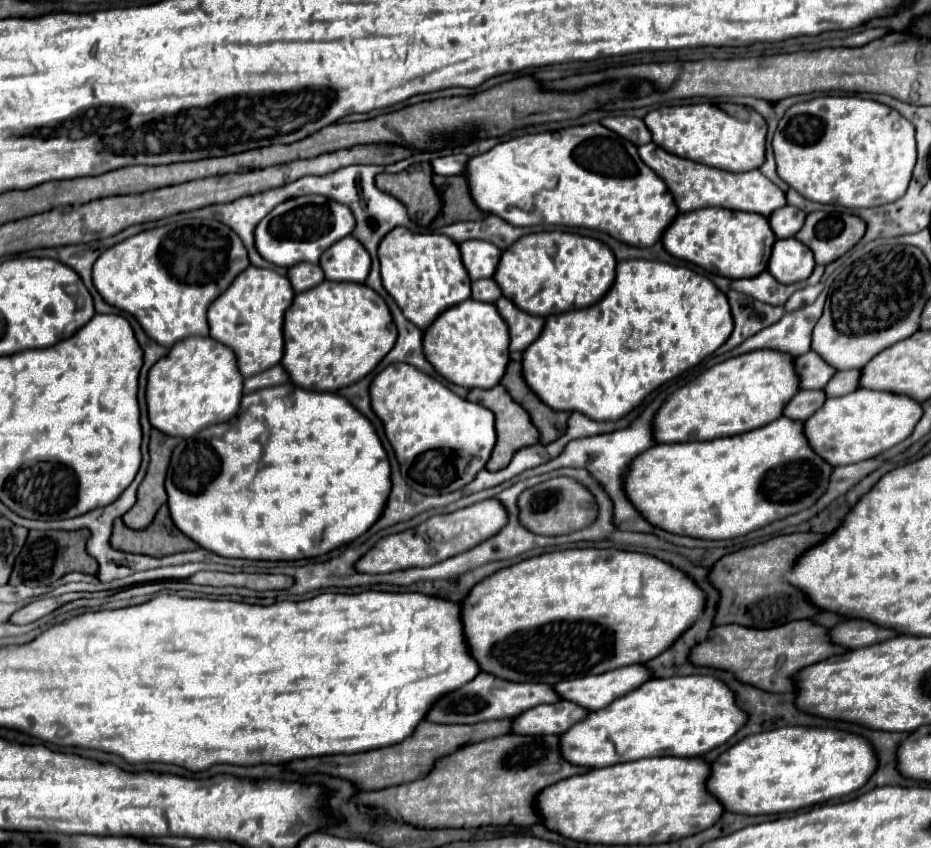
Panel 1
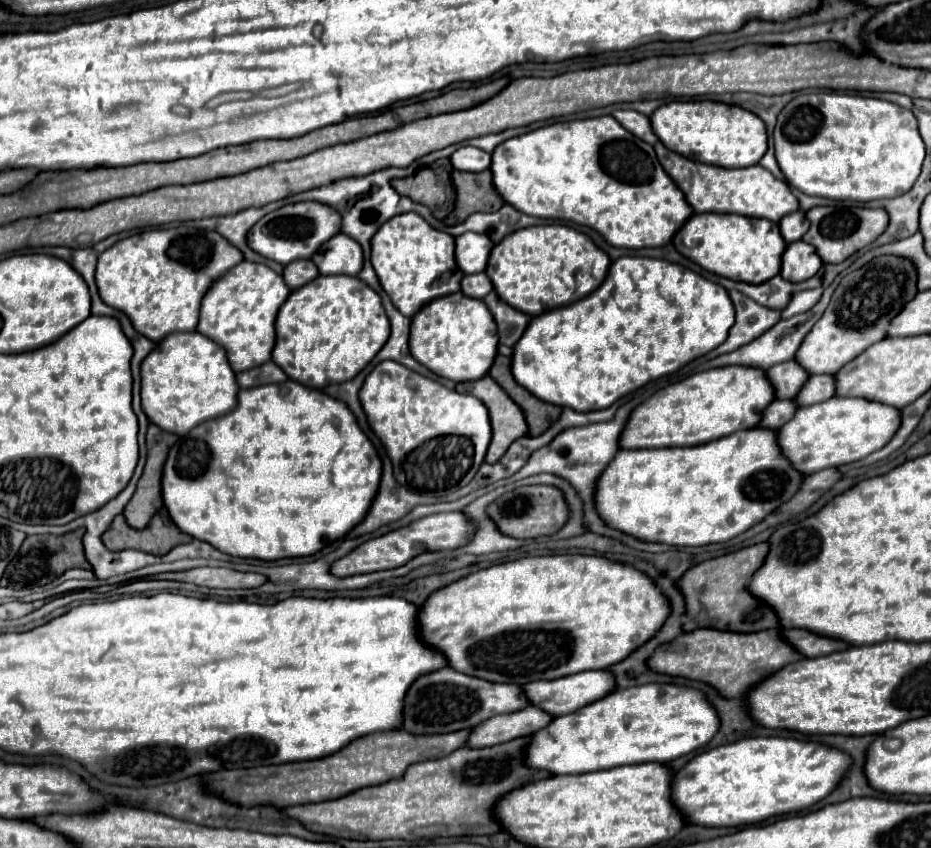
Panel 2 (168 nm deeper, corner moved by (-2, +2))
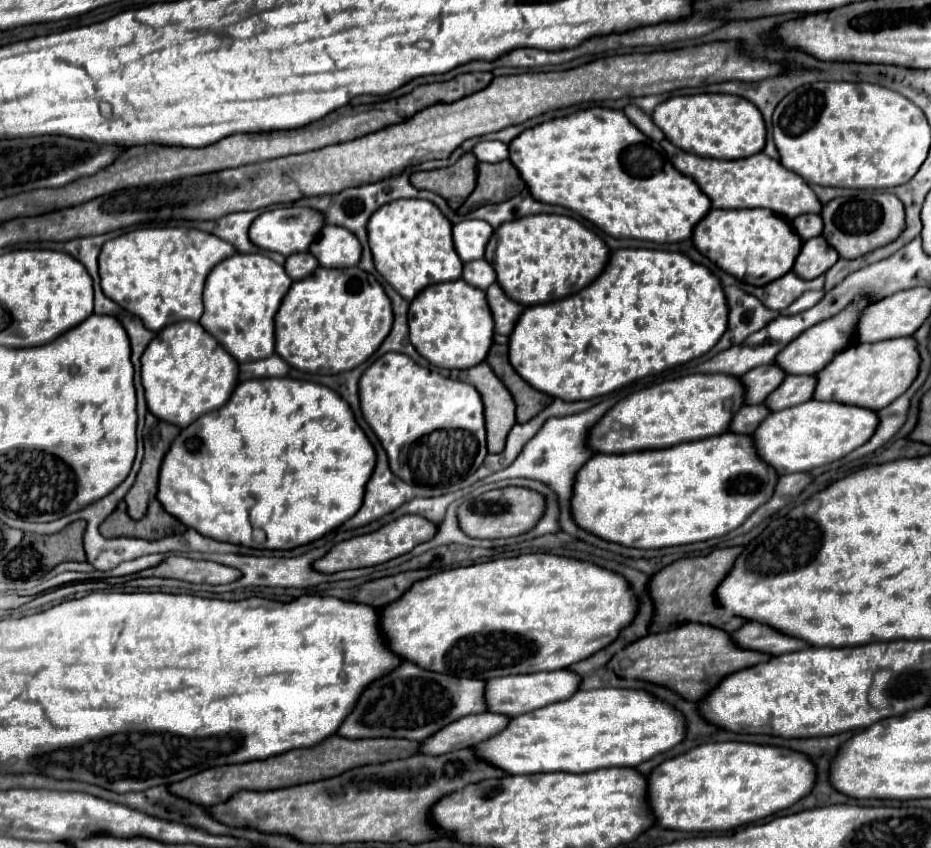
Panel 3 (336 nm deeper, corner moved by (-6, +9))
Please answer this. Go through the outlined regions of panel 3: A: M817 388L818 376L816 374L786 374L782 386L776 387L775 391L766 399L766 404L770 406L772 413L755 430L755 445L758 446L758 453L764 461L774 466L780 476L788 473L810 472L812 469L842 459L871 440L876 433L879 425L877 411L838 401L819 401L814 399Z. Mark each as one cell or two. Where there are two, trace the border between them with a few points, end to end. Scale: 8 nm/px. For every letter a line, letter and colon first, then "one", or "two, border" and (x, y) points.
A: two, border (813, 399), (811, 398), (798, 404), (772, 411)

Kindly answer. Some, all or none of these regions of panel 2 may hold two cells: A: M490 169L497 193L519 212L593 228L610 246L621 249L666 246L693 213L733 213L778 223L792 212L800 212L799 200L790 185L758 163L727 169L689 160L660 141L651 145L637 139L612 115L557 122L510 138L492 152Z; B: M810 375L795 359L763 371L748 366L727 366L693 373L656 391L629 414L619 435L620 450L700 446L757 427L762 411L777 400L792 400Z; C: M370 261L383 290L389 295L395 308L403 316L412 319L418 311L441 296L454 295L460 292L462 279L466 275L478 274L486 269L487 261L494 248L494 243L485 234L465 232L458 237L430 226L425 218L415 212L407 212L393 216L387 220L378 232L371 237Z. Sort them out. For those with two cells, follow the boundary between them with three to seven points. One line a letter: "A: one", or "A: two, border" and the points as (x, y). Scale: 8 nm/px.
A: two, border (654, 145), (653, 149), (658, 162), (682, 192), (686, 202), (694, 212)
B: two, border (764, 371), (763, 374), (770, 384), (775, 398)
C: two, border (455, 237), (454, 259), (458, 267), (466, 274)

